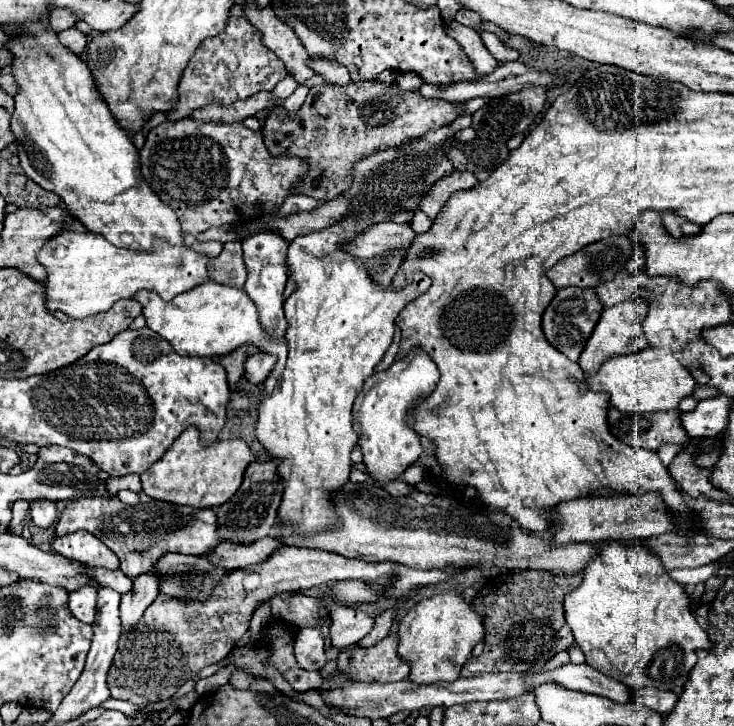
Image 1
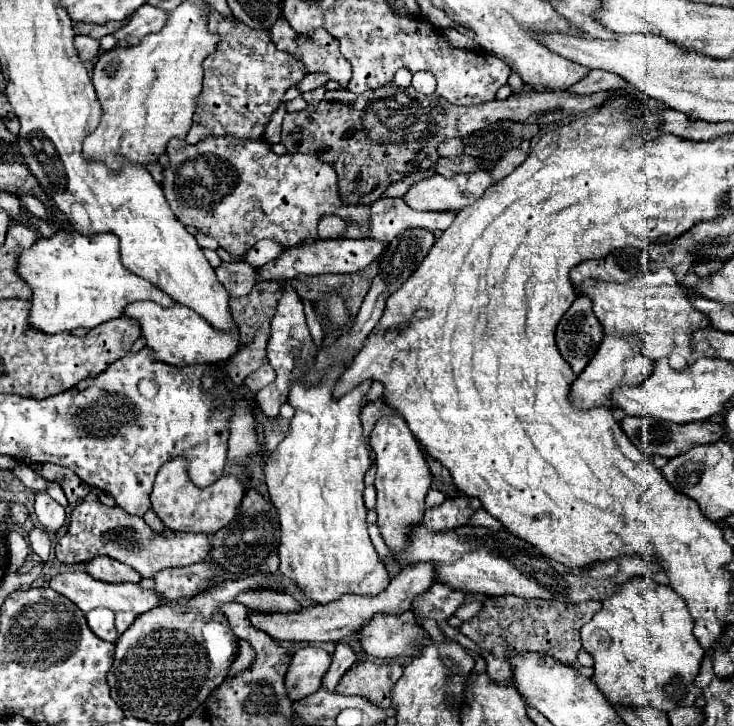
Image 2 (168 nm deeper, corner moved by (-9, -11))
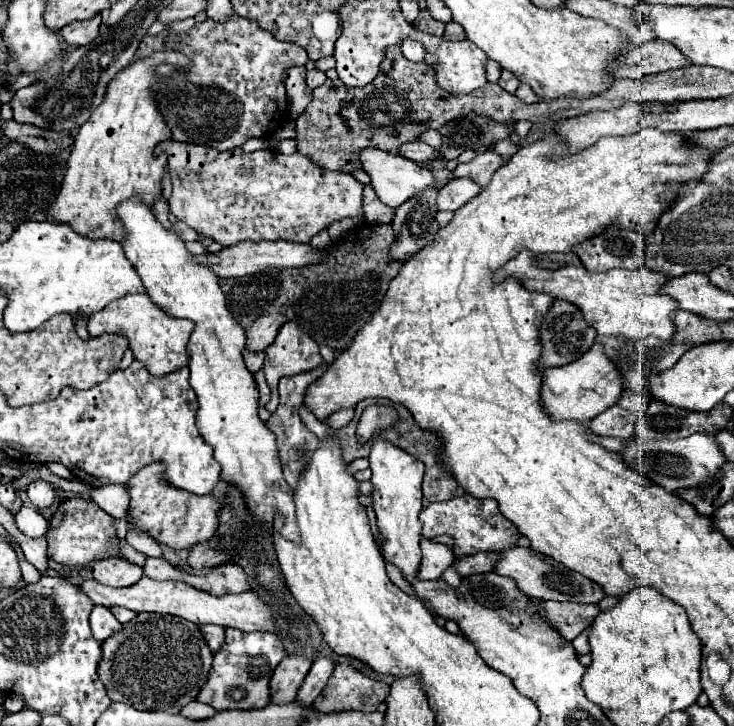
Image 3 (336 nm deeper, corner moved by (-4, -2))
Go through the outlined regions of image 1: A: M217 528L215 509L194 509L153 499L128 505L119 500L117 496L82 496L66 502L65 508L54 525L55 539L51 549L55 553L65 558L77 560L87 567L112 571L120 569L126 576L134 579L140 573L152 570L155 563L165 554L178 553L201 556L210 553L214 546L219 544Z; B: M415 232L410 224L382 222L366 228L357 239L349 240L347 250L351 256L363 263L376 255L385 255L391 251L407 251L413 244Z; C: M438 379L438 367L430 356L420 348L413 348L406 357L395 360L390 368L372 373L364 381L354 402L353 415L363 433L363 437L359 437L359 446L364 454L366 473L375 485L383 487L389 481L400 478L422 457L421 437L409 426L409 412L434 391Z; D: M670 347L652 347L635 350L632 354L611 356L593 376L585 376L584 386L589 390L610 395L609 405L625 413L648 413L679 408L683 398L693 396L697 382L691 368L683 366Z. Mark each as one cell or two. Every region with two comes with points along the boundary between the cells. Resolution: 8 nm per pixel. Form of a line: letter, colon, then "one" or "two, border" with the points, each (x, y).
A: two, border (55, 537), (77, 530), (89, 531), (115, 554), (119, 560), (119, 568)
B: one
C: one
D: one

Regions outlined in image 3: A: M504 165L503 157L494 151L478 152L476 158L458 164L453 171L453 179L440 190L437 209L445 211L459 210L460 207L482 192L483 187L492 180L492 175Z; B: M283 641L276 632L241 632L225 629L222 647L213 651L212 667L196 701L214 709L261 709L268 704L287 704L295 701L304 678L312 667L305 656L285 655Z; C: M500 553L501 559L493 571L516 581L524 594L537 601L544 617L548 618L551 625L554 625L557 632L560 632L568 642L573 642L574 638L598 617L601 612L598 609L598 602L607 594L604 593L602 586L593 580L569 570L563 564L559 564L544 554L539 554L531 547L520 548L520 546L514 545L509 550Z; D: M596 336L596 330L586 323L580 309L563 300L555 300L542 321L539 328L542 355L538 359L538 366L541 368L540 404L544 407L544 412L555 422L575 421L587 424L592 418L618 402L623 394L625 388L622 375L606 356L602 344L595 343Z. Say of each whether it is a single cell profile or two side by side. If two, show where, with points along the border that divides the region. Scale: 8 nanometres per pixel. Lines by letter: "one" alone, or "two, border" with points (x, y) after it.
A: two, border (453, 179), (455, 177), (469, 177), (482, 187)
B: two, border (285, 655), (273, 669), (269, 680), (269, 701), (271, 703)
C: two, border (537, 601), (557, 600), (595, 603), (597, 605)
D: two, border (595, 343), (573, 361), (541, 369)

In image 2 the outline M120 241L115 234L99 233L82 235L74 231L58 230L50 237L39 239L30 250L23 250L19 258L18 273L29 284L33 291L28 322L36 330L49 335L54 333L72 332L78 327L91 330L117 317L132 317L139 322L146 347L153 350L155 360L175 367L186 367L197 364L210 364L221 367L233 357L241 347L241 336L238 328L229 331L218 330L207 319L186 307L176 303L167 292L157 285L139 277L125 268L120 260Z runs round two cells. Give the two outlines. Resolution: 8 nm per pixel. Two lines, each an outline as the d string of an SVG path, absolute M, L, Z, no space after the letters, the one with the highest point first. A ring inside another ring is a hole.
M58 230L50 237L39 239L30 250L23 250L19 258L18 273L29 284L33 291L28 322L36 330L49 335L54 333L72 332L78 327L91 330L111 319L123 316L123 310L135 301L154 301L161 307L174 307L176 302L167 292L157 285L139 277L133 271L125 268L120 260L120 241L115 234L99 233L82 235L74 231Z
M135 301L123 310L123 316L132 317L139 322L146 347L153 350L155 360L175 367L197 364L210 364L221 367L233 357L241 347L238 328L229 331L218 330L207 319L186 307L176 303L174 307L161 307L154 301Z

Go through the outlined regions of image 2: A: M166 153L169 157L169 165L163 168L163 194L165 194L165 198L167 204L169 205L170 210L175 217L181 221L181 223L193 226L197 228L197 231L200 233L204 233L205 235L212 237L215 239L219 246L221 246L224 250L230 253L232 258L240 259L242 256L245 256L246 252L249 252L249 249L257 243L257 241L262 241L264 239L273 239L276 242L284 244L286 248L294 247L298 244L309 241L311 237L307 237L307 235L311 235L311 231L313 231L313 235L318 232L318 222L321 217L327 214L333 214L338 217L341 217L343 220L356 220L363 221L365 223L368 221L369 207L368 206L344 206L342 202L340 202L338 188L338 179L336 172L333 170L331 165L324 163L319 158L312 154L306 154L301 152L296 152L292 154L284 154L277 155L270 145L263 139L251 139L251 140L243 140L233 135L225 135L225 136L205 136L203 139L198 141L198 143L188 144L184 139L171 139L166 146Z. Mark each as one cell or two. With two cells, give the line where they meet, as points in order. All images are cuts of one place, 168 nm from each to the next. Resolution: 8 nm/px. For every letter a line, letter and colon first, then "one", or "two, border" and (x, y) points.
A: one

